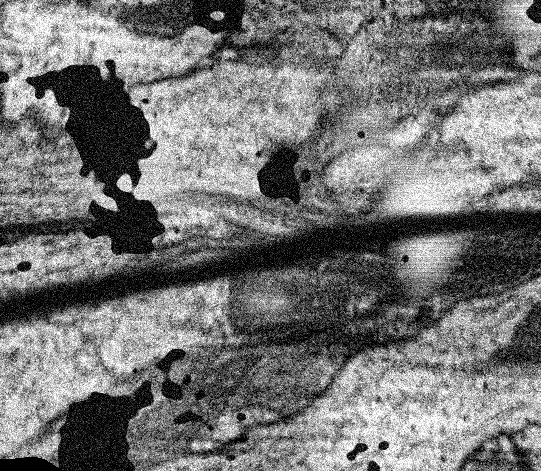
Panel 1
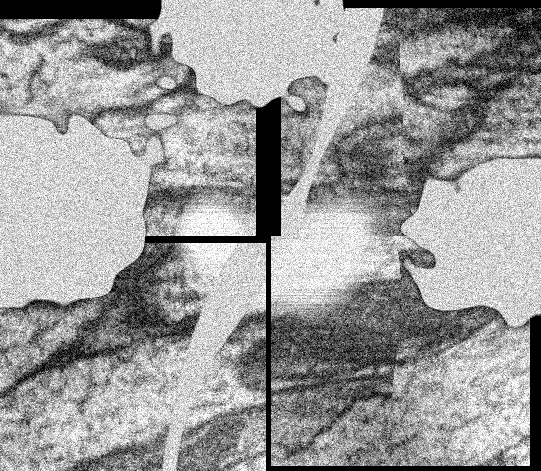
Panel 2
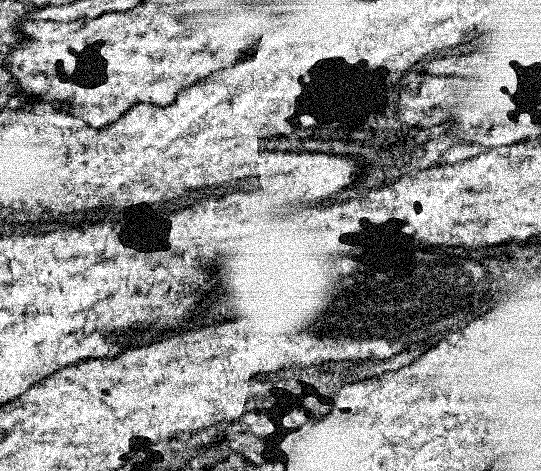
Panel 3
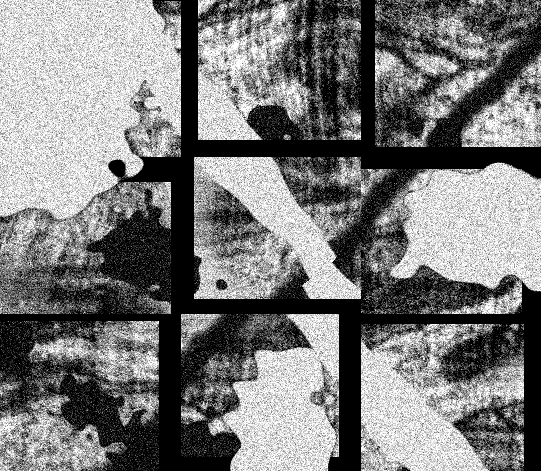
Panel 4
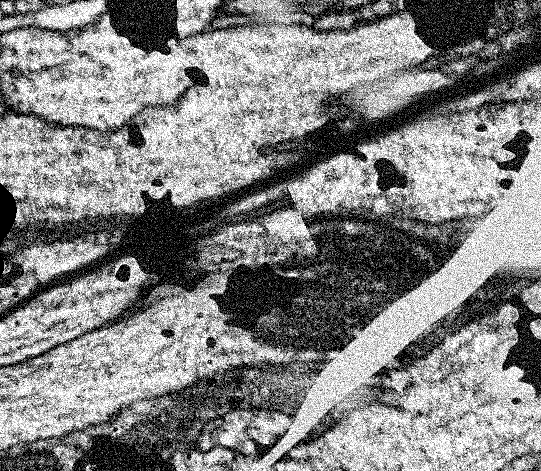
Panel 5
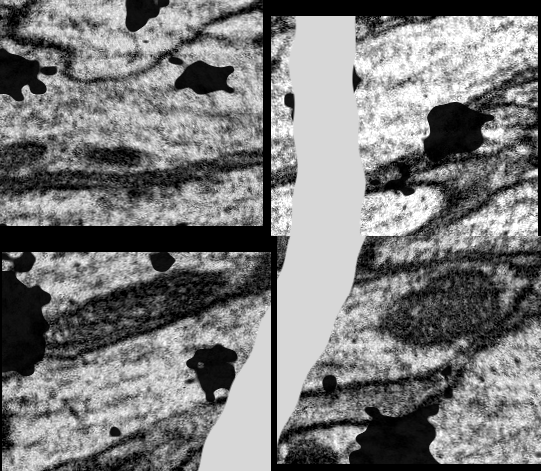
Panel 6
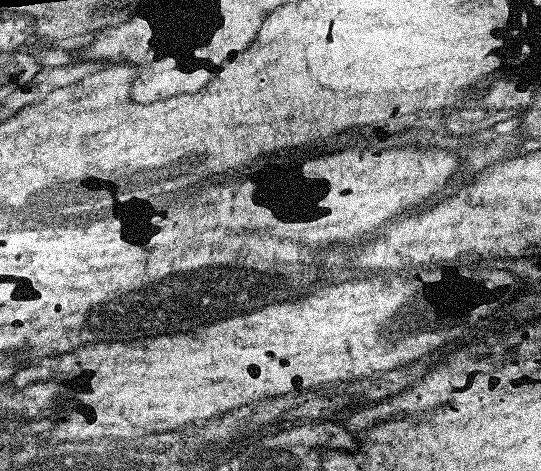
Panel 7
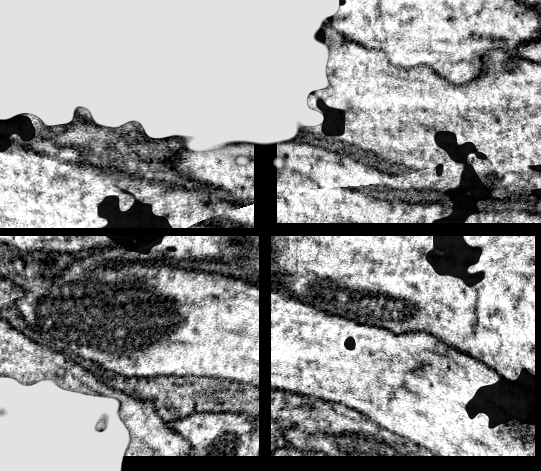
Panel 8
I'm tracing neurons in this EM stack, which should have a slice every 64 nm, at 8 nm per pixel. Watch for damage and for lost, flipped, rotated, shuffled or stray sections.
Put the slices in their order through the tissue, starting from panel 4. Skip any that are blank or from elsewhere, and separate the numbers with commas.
4, 1, 2, 5, 3, 8, 6, 7

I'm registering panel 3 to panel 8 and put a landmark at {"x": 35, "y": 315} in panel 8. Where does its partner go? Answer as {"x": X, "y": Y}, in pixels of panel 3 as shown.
{"x": 481, "y": 289}

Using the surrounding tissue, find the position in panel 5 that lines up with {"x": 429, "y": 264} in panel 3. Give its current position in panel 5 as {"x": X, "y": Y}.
{"x": 388, "y": 234}

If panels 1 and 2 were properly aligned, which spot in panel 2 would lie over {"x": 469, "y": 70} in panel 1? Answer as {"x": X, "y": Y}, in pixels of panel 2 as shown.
{"x": 496, "y": 64}

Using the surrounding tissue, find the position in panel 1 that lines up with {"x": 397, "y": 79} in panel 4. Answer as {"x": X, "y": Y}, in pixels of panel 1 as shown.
{"x": 354, "y": 177}

